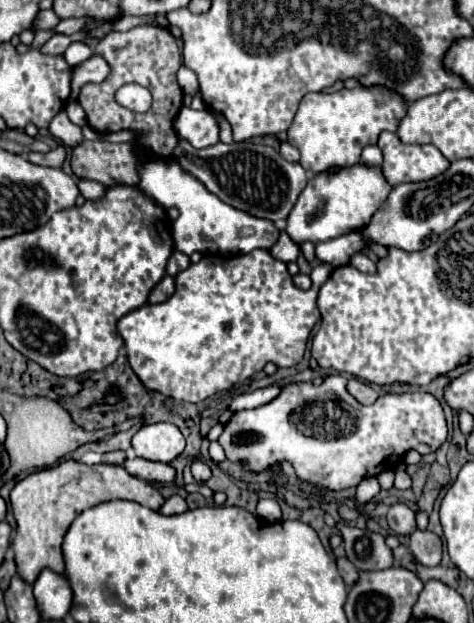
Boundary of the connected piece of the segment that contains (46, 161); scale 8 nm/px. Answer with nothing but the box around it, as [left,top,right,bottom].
[27,145,65,167]

